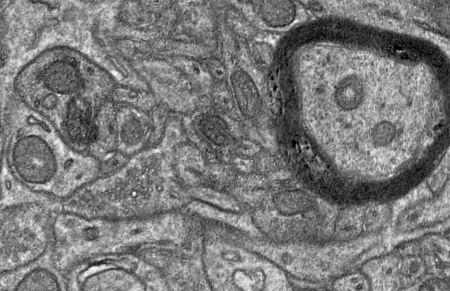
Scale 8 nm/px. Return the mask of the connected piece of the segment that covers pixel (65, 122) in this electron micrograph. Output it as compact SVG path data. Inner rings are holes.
M68 48L45 51L27 65L16 79L17 97L47 117L66 144L77 152L77 147L84 139L77 138L80 132L76 134L71 131L71 124L80 120L88 124L92 122L102 104L110 99L115 86L109 73L79 52ZM76 99L82 99L87 104L87 117L83 115L83 111L73 112L72 115L72 105Z

